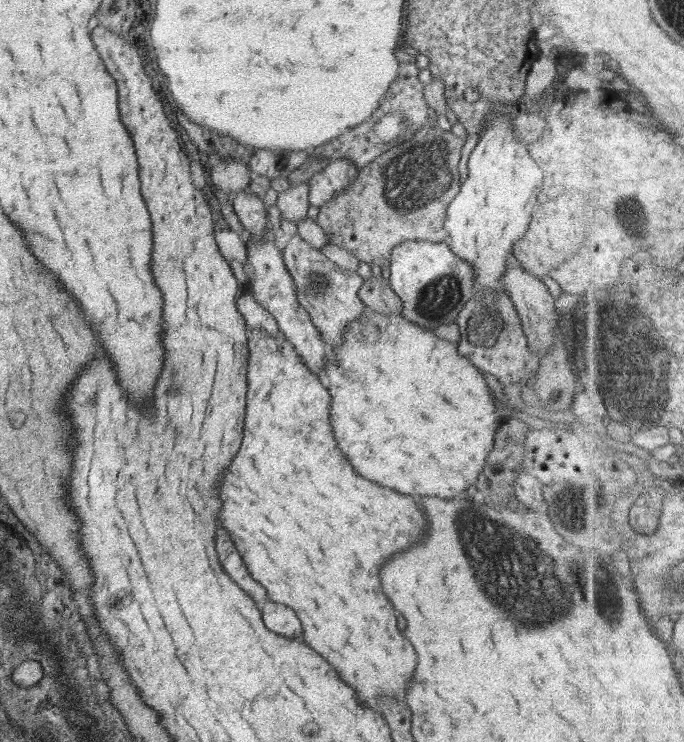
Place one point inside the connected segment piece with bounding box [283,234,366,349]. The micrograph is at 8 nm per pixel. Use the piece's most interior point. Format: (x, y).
(329, 293)

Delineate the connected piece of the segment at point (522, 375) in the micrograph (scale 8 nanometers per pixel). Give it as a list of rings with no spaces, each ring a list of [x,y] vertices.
[[[500,291],[493,296],[496,299],[496,309],[500,313],[500,318],[504,326],[502,326],[502,332],[500,332],[500,336],[498,336],[498,340],[492,348],[474,347],[467,339],[467,322],[472,314],[477,313],[478,309],[480,309],[480,300],[477,298],[479,296],[474,297],[464,305],[464,308],[460,311],[460,315],[455,319],[455,324],[460,334],[460,340],[456,344],[458,353],[470,359],[474,367],[478,368],[478,370],[495,376],[503,387],[508,387],[508,385],[515,383],[524,384],[530,376],[537,374],[539,363],[536,360],[536,356],[532,356],[530,353],[531,350],[528,348],[527,333],[521,325],[521,320],[513,303],[510,301],[509,295],[504,291]]]

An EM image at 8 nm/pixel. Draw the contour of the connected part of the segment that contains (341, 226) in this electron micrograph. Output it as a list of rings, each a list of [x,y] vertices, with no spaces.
[[[429,123],[410,138],[398,140],[390,150],[384,151],[360,169],[355,182],[347,190],[340,191],[319,208],[317,223],[327,234],[328,243],[344,247],[350,254],[355,254],[359,262],[388,268],[392,249],[404,241],[433,239],[436,242],[446,242],[449,236],[444,228],[444,221],[448,205],[458,194],[461,185],[458,162],[464,143],[465,139],[456,137],[451,132],[444,132],[438,126],[431,128]]]

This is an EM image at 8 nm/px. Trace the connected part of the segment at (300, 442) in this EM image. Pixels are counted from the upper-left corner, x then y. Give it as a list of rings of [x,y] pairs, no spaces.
[[[249,330],[249,364],[247,366],[247,388],[248,402],[246,402],[246,426],[244,426],[244,440],[238,450],[238,454],[232,458],[228,472],[222,478],[220,484],[220,500],[222,510],[218,512],[218,520],[236,542],[238,552],[242,554],[244,562],[248,564],[248,570],[252,578],[256,579],[266,590],[270,601],[286,604],[292,609],[302,622],[302,642],[313,648],[320,656],[324,656],[330,664],[334,664],[336,672],[342,680],[346,680],[348,686],[352,686],[358,692],[358,700],[366,706],[376,706],[376,698],[380,696],[396,696],[398,692],[404,692],[408,686],[408,680],[412,678],[412,672],[416,668],[416,652],[412,644],[400,634],[398,630],[398,618],[396,610],[388,602],[388,598],[382,592],[378,570],[396,552],[402,552],[404,548],[416,544],[424,532],[426,532],[426,520],[424,514],[418,510],[418,504],[414,498],[404,496],[400,492],[388,490],[384,486],[378,486],[360,474],[350,466],[350,462],[340,452],[340,447],[335,439],[334,431],[330,422],[329,406],[331,405],[331,394],[323,379],[315,375],[306,365],[303,364],[301,356],[296,352],[293,344],[282,334],[268,334],[264,330]]]

